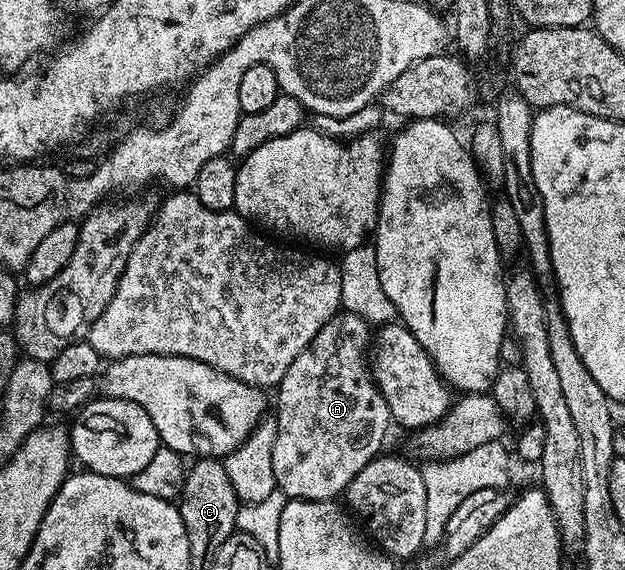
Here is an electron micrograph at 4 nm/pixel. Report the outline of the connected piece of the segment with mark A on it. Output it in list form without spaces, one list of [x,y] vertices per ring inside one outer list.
[[[338,312],[335,314],[325,326],[320,329],[314,336],[314,340],[308,347],[298,356],[294,356],[294,364],[290,364],[290,368],[286,368],[286,376],[282,376],[280,385],[275,391],[277,402],[274,417],[276,419],[276,435],[274,436],[274,480],[276,481],[277,491],[288,500],[299,500],[302,502],[327,502],[336,500],[347,491],[348,485],[354,480],[354,476],[358,476],[358,472],[362,472],[362,468],[366,468],[366,464],[372,461],[381,453],[380,450],[384,446],[384,437],[388,434],[388,426],[393,425],[392,413],[386,404],[386,400],[382,396],[382,392],[376,387],[376,380],[372,376],[369,359],[364,359],[364,349],[373,341],[374,334],[370,331],[370,323],[360,314]]]

